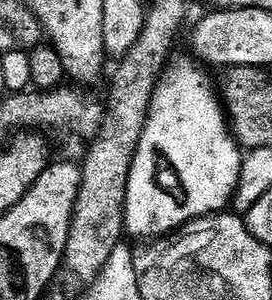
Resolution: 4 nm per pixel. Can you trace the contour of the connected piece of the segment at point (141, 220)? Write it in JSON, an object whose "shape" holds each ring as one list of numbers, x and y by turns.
{"shape":[[190,60,171,63,154,85,150,113,146,116,144,134,132,162,126,187,125,231,134,236,162,236,173,228,181,229,204,216,218,214,231,203,242,173,244,152,232,135,224,104,214,97,210,80]]}

